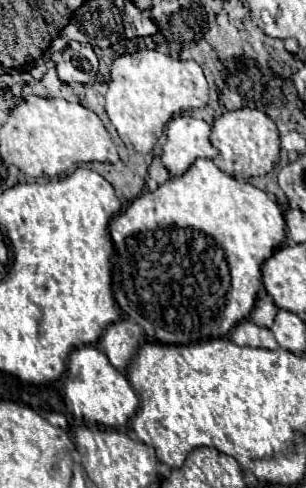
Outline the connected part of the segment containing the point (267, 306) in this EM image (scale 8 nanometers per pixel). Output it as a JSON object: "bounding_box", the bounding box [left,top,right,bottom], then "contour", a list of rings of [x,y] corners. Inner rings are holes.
{"bounding_box":[250,295,278,329],"contour":[[[266,295],[266,297],[260,297],[260,299],[256,301],[256,305],[254,305],[252,313],[250,313],[250,321],[256,323],[258,327],[266,327],[266,329],[270,329],[272,323],[274,323],[276,313],[278,313],[278,309],[276,309],[274,301]]]}

